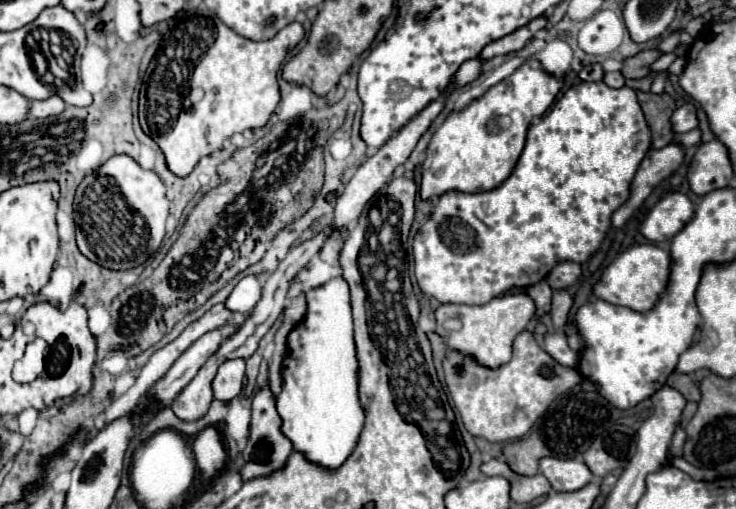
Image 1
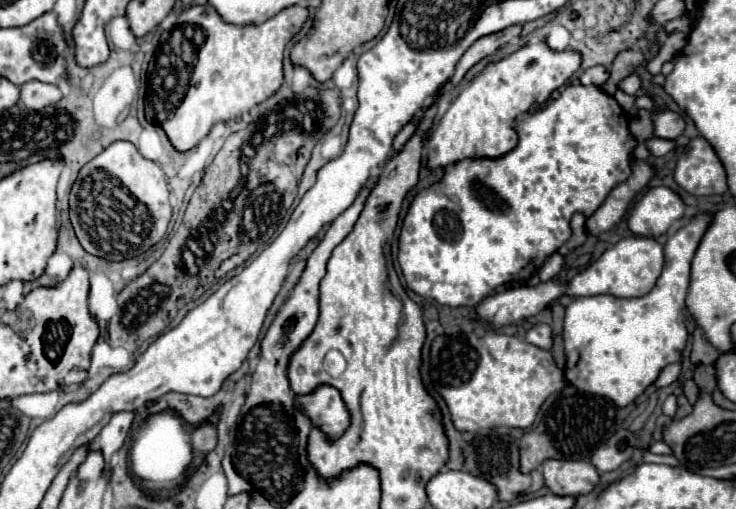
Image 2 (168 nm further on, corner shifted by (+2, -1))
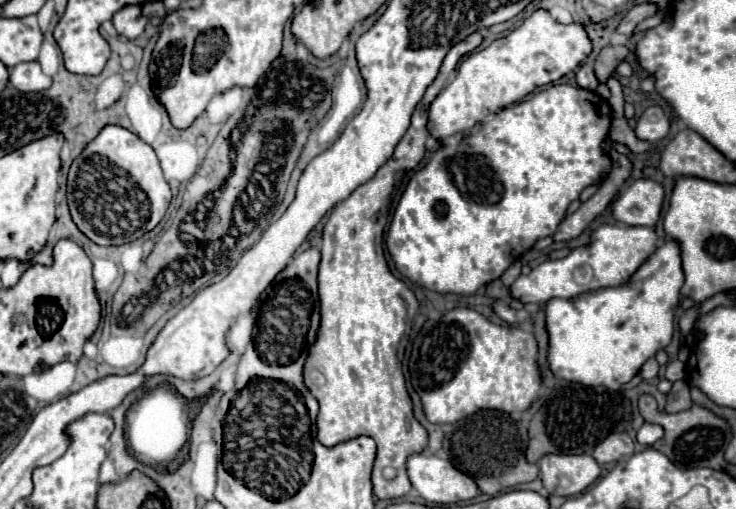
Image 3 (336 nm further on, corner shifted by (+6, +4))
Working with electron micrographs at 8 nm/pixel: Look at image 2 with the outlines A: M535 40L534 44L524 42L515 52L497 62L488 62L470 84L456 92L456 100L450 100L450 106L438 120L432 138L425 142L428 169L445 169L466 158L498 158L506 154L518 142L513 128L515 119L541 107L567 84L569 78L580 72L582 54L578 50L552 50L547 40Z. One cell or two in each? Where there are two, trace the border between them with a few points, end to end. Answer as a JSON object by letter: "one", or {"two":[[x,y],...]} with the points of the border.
{"A":"one"}

